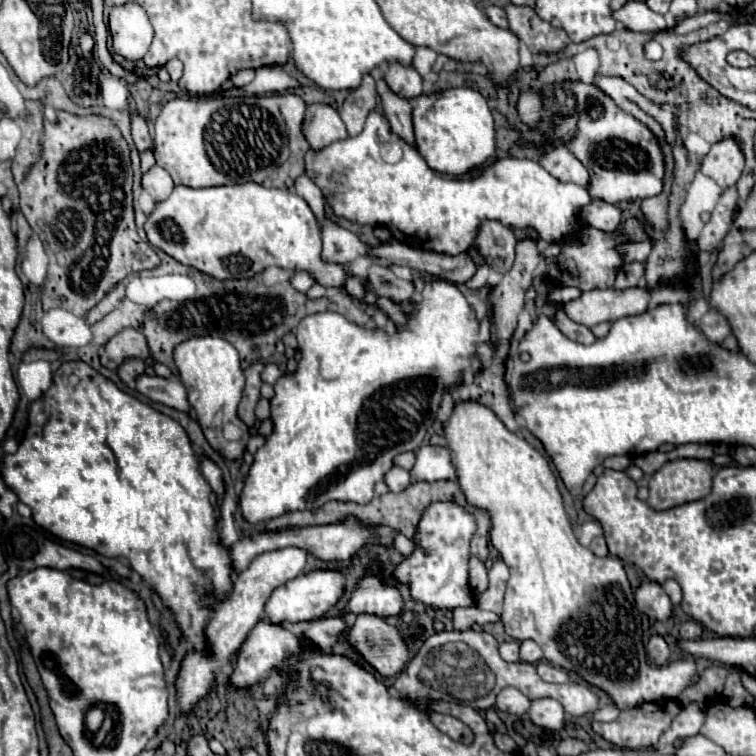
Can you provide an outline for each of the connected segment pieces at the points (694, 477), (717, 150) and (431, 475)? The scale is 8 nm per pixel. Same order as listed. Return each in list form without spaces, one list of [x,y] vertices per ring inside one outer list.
[[[672,460],[666,462],[650,480],[648,506],[668,510],[692,500],[700,500],[712,490],[712,464],[706,460]]]
[[[734,138],[714,144],[702,162],[702,174],[712,178],[720,188],[734,186],[744,170],[744,154]]]
[[[422,446],[416,452],[416,464],[412,468],[416,480],[458,480],[452,464],[452,452],[448,446]]]

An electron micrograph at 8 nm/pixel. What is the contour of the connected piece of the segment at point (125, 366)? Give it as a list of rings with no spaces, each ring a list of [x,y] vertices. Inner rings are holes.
[[[126,358],[126,360],[120,364],[120,368],[118,368],[120,380],[122,380],[126,386],[130,386],[130,388],[134,388],[134,380],[136,380],[136,376],[140,376],[142,372],[144,372],[144,360],[140,360],[140,358]]]

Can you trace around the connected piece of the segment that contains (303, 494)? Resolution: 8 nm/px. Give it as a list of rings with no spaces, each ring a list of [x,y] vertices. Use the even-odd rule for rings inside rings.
[[[434,280],[434,282],[424,284],[422,300],[412,302],[412,308],[414,310],[410,314],[406,314],[408,316],[406,324],[402,324],[394,334],[388,334],[382,328],[368,330],[364,326],[358,326],[358,324],[346,320],[344,316],[340,316],[336,312],[310,314],[308,318],[304,318],[300,322],[300,326],[296,330],[296,336],[298,336],[298,346],[300,346],[302,358],[298,362],[296,372],[284,372],[274,384],[274,398],[270,400],[274,432],[266,440],[266,444],[262,448],[258,448],[258,452],[254,454],[254,462],[252,462],[252,466],[248,470],[248,476],[244,480],[244,488],[240,492],[240,510],[242,510],[242,516],[244,516],[246,522],[272,520],[272,518],[278,518],[278,516],[282,516],[286,512],[294,512],[294,510],[314,510],[316,506],[322,506],[324,502],[330,502],[330,500],[368,504],[372,500],[372,496],[374,496],[376,482],[384,480],[386,472],[394,466],[394,458],[398,454],[402,454],[402,452],[420,448],[420,444],[422,444],[430,424],[434,422],[440,404],[442,404],[444,390],[450,390],[452,386],[462,382],[462,372],[472,364],[472,358],[476,356],[480,320],[472,318],[472,306],[464,298],[464,294],[454,284],[444,282],[444,280]]]

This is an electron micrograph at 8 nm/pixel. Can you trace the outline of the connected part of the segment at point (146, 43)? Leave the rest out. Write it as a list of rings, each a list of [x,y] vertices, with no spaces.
[[[136,2],[110,8],[110,32],[114,38],[114,50],[134,62],[142,60],[154,38],[148,14]]]

